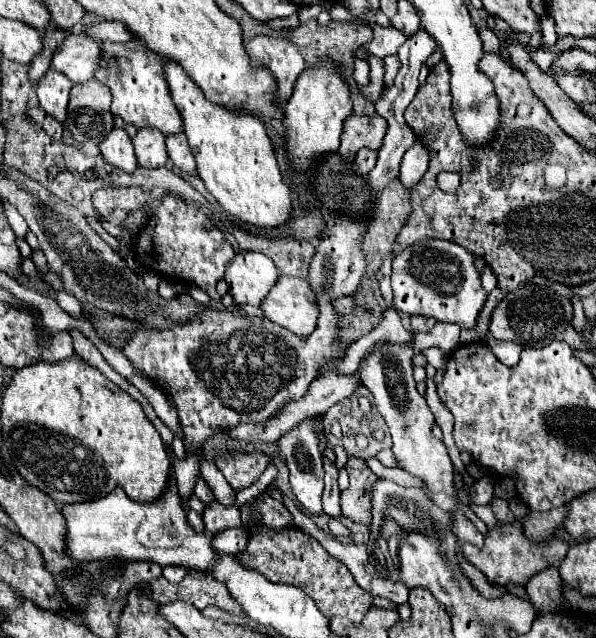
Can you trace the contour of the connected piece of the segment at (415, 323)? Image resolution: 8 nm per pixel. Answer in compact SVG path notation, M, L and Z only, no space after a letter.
M421 316L411 318L413 332L429 332L433 326L435 326L435 320L431 320L431 318L421 318Z

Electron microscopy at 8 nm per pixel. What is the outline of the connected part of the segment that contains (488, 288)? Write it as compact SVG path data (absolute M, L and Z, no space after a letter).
M486 266L481 275L481 285L487 293L491 292L498 285L497 278L489 266Z

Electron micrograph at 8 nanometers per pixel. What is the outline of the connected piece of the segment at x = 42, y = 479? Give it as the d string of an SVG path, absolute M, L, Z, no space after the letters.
M77 356L61 364L39 362L13 372L3 392L1 404L3 442L7 444L13 464L31 486L43 490L57 504L93 502L121 487L135 502L157 502L169 488L171 462L157 428L145 416L139 402L107 380L97 368L81 362Z

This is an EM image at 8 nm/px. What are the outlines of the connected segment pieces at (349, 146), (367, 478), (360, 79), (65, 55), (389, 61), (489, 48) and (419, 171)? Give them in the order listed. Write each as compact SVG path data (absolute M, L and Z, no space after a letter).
M351 114L349 122L345 122L345 134L341 136L341 150L339 150L341 158L348 160L348 156L355 155L359 148L363 147L379 150L385 132L387 132L387 122L379 114L373 116Z
M349 458L345 468L349 472L349 488L341 492L341 514L353 522L369 526L369 490L375 482L375 474L363 460L355 458Z
M359 58L359 62L355 62L353 66L353 78L359 86L365 86L365 82L369 82L369 70L367 70L367 62Z
M71 32L65 42L55 50L51 66L65 74L71 82L87 82L99 62L99 44L83 32Z
M389 55L383 59L385 64L385 85L392 86L394 79L400 69L400 60L397 55Z
M481 30L481 42L483 42L483 48L485 52L497 52L497 44L499 44L499 36L491 30Z
M417 140L405 154L401 160L401 174L399 180L407 190L413 190L419 180L425 176L429 168L429 152L425 150L425 146Z

